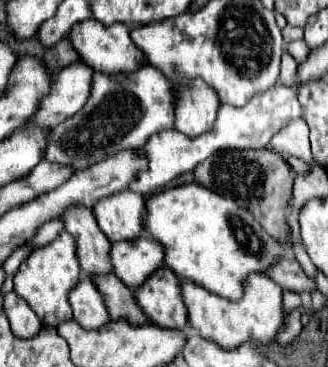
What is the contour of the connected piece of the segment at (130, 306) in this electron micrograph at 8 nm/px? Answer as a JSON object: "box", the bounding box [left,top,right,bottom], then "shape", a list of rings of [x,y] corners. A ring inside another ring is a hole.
{"box":[90,273,148,325],"shape":[[[114,273],[92,275],[90,279],[104,297],[104,307],[110,317],[128,317],[138,325],[148,323],[148,319],[140,313],[140,309],[136,309],[132,291]]]}

